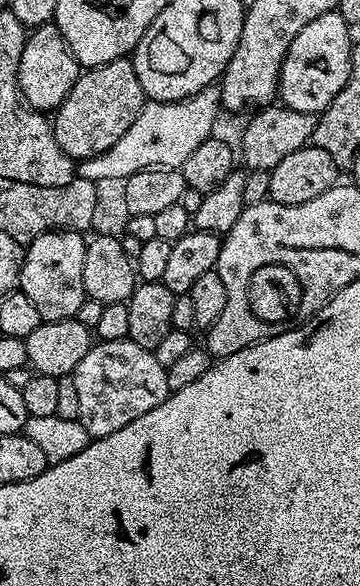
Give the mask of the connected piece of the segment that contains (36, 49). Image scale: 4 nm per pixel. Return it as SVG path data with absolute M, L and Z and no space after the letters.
M54 22L34 28L28 34L19 62L19 93L26 106L34 111L54 112L65 101L69 89L73 89L80 74L79 63L73 57L65 37L61 37L61 29L57 29Z

